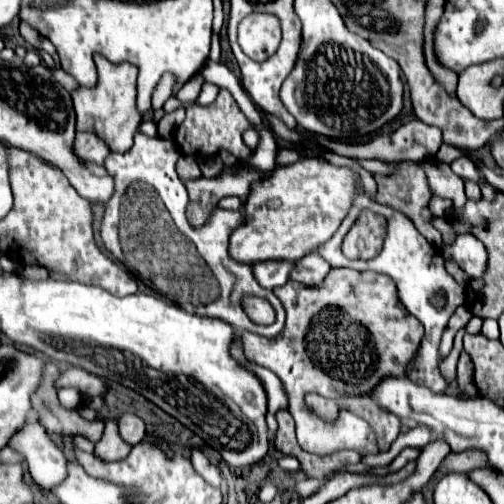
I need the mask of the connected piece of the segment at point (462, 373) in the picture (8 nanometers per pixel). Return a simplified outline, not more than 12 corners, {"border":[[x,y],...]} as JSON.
{"border":[[467,353],[459,357],[457,381],[465,397],[477,395],[473,365]]}

